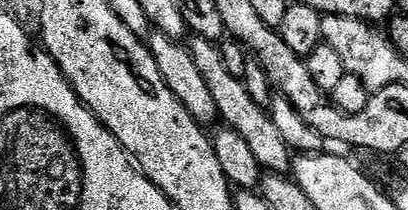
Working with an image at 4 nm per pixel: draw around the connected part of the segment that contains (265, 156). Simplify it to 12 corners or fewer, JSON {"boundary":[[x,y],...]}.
{"boundary":[[193,39],[220,120],[242,134],[268,174],[292,171],[268,108],[230,74],[213,41]]}

